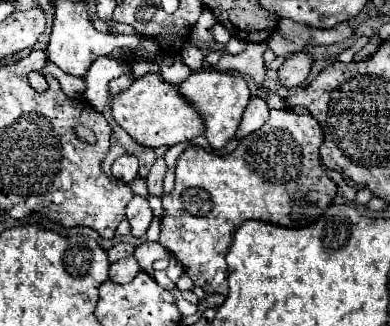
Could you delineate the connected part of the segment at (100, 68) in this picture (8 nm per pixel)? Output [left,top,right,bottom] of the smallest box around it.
[86,57,130,113]

